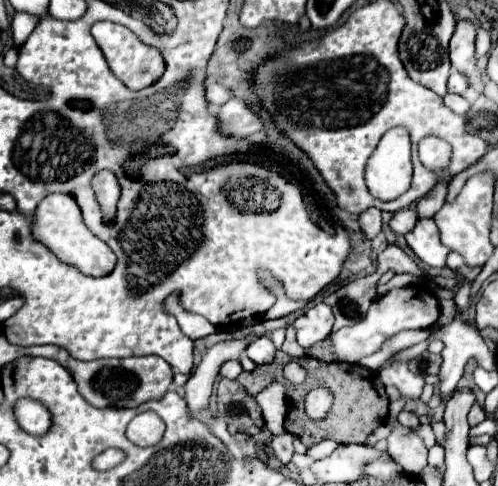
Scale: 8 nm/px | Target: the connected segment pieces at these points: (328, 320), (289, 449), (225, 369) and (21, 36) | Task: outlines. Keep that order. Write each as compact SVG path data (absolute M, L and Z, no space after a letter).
M316 303L312 309L302 313L292 325L296 329L300 345L314 345L332 333L334 315L326 303Z
M280 433L280 435L274 435L272 437L272 451L274 455L286 465L290 463L290 457L294 453L294 447L292 447L292 441L290 441L290 433Z
M232 359L232 361L228 361L228 363L224 363L224 365L222 365L220 375L222 375L222 377L226 377L226 379L236 379L236 377L238 377L242 371L244 371L244 369L242 369L240 361Z
M14 11L12 15L12 39L14 43L20 47L28 35L34 31L34 27L38 25L38 17L32 13L24 13L24 11Z

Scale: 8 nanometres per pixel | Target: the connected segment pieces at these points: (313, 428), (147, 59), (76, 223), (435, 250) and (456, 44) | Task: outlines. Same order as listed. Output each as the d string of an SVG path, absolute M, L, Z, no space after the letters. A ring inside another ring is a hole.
M308 359L308 363L304 363L304 367L306 367L306 371L308 371L304 383L301 385L292 385L292 383L284 381L286 387L288 387L290 403L292 403L290 413L288 413L288 417L286 417L288 431L290 431L292 435L300 437L306 447L310 447L310 445L314 445L314 443L320 443L320 441L324 441L324 439L334 439L336 443L358 443L358 445L364 445L366 439L372 435L372 431L374 431L376 427L380 427L380 425L386 421L386 417L388 417L388 403L390 403L390 401L388 401L388 395L386 395L386 391L384 391L384 385L382 385L378 373L376 373L376 371L368 371L368 369L360 367L360 365L352 365L352 363L322 363L322 361L316 361L316 359ZM314 387L328 387L328 389L334 393L334 405L332 405L332 409L328 411L328 417L322 419L322 421L312 421L312 419L308 419L308 415L304 413L304 398L306 397L306 393L308 393L310 389L314 389Z
M98 21L92 25L92 37L102 49L112 73L132 91L140 91L152 83L156 83L164 73L164 59L156 47L142 43L130 29L110 21Z
M48 195L34 211L34 223L32 223L32 237L38 243L44 243L62 263L76 267L84 275L90 277L102 277L108 275L116 265L114 251L102 243L94 233L84 225L80 207L76 205L76 199L70 195ZM44 215L46 215L46 229L44 229ZM46 235L46 237L44 237Z
M432 217L418 219L416 227L406 235L406 241L410 249L428 266L442 268L446 265L450 250L442 247L440 233Z
M460 19L456 23L456 31L450 41L450 61L456 71L466 75L468 79L476 73L476 59L474 59L474 37L476 27L470 21Z

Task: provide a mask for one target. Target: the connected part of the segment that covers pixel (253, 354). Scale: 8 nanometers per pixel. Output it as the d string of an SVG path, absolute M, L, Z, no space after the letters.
M262 335L262 337L256 337L248 349L246 349L246 355L256 363L256 365L264 365L264 363L272 363L274 355L276 355L276 347L272 343L272 339L268 335Z

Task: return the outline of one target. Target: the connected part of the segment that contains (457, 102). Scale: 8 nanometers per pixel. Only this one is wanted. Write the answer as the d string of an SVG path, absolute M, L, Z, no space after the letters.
M452 93L444 95L442 101L444 101L444 105L446 105L450 111L454 111L456 115L464 115L464 113L468 111L468 107L470 107L470 103L468 103L464 97L460 97L460 95L452 95Z

